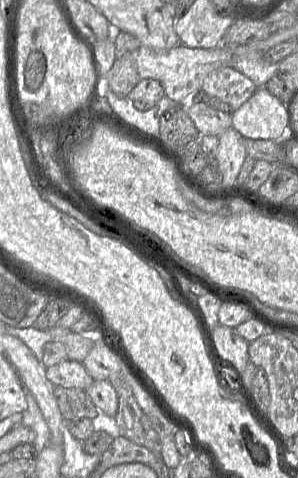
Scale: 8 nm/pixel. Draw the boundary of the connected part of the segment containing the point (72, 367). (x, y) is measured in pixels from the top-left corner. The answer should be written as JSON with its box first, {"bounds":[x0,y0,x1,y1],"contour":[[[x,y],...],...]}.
{"bounds":[46,360,94,390],"contour":[[[64,360],[46,369],[47,379],[55,386],[86,390],[94,379],[78,361]]]}

